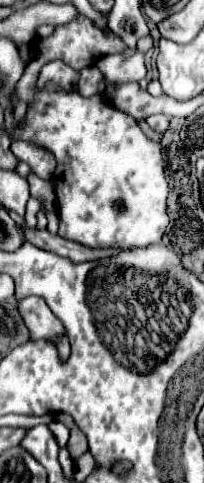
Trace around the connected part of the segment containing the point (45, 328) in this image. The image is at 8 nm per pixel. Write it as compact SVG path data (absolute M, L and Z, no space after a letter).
M28 296L18 304L18 310L30 332L30 340L46 340L50 344L56 344L60 336L66 336L62 322L54 316L54 312L42 298Z

